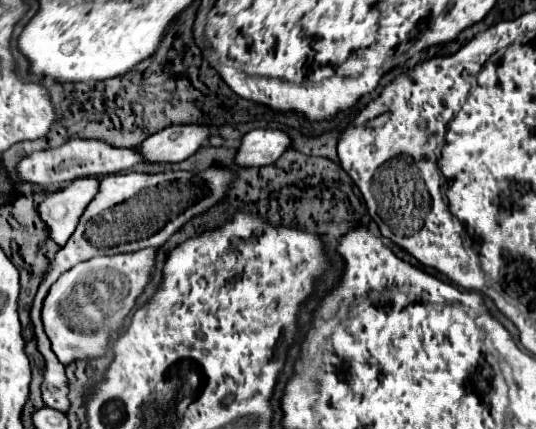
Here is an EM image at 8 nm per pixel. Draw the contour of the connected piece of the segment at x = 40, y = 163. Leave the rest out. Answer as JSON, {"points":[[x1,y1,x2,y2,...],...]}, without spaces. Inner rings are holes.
{"points":[[75,138,71,142,65,142,63,146,33,152,31,156,25,156,17,166,17,172,19,172,19,178,25,182,51,186,55,182,69,182,69,180,83,178,83,176,103,176,103,174,113,174,113,172,125,172,125,170,131,170,139,162,143,162,143,152,139,148,115,148,107,142]]}

